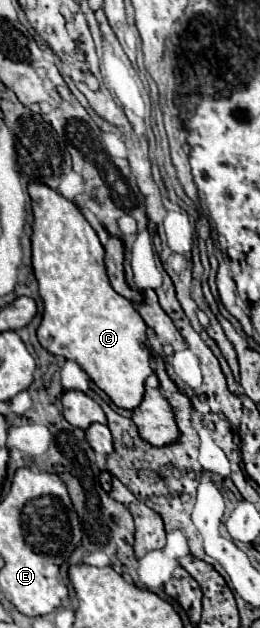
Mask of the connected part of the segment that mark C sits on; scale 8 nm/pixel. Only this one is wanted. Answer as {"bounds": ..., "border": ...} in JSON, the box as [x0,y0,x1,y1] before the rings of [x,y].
{"bounds":[28,183,154,411],"border":[[[30,183],[28,193],[32,197],[32,211],[34,211],[32,267],[40,287],[40,297],[44,301],[44,315],[38,327],[38,341],[52,355],[76,361],[90,375],[90,379],[114,401],[114,405],[132,411],[140,405],[144,397],[146,377],[154,373],[150,367],[146,323],[134,309],[132,301],[124,299],[110,287],[104,265],[104,247],[96,231],[82,215],[82,211],[72,201],[64,199],[58,191],[42,187],[42,183]]]}

